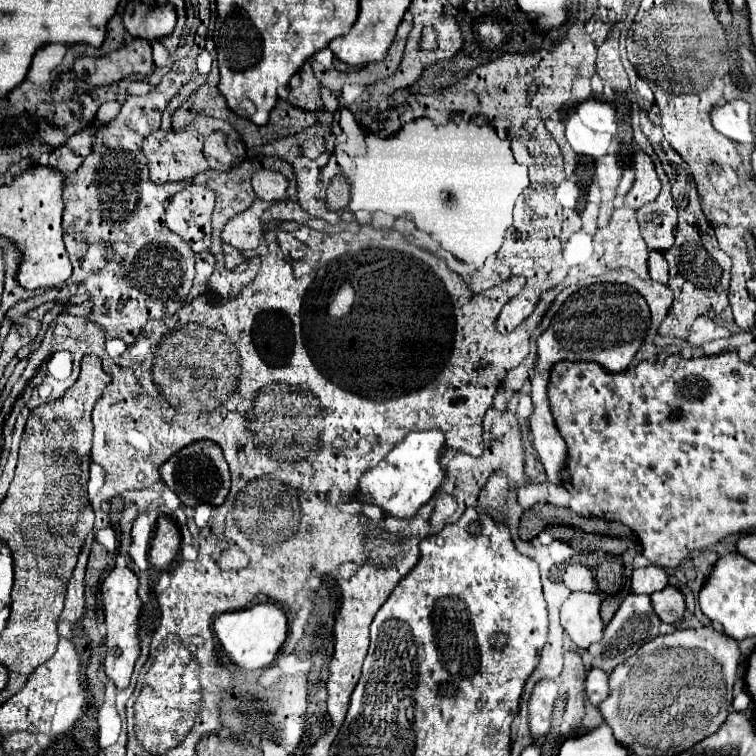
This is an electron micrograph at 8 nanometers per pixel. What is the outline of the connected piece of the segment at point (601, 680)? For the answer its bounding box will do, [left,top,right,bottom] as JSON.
[586,668,608,706]

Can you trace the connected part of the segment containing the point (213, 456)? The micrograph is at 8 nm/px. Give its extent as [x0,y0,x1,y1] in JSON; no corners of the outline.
[160,440,230,506]

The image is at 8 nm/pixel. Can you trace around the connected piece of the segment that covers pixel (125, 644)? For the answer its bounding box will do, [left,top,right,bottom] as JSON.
[100,566,140,690]

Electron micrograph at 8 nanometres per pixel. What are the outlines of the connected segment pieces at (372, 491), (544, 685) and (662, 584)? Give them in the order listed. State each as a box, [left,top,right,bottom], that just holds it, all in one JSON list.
[[354,430,444,518],[528,680,558,738],[632,566,668,594]]

